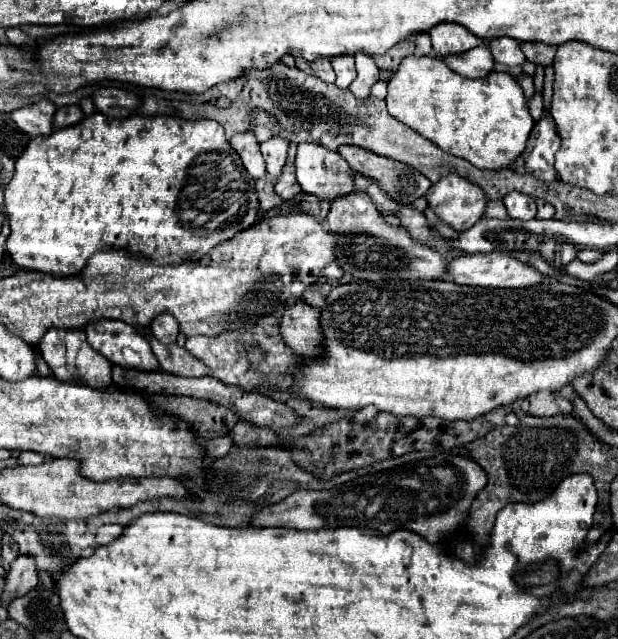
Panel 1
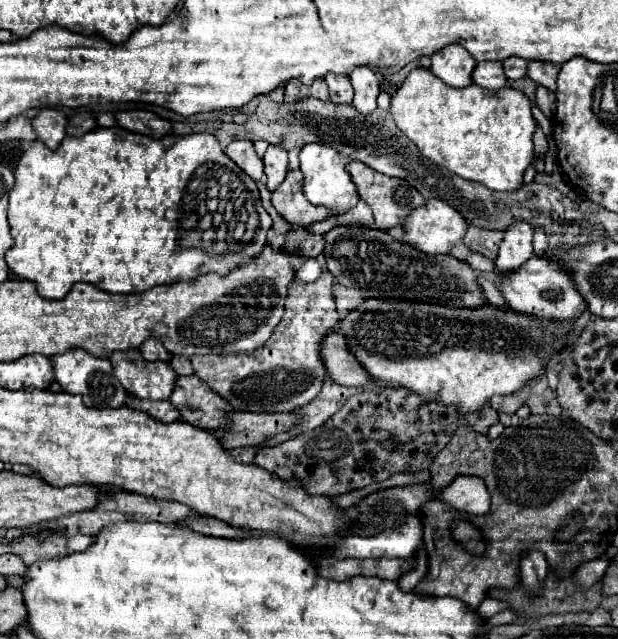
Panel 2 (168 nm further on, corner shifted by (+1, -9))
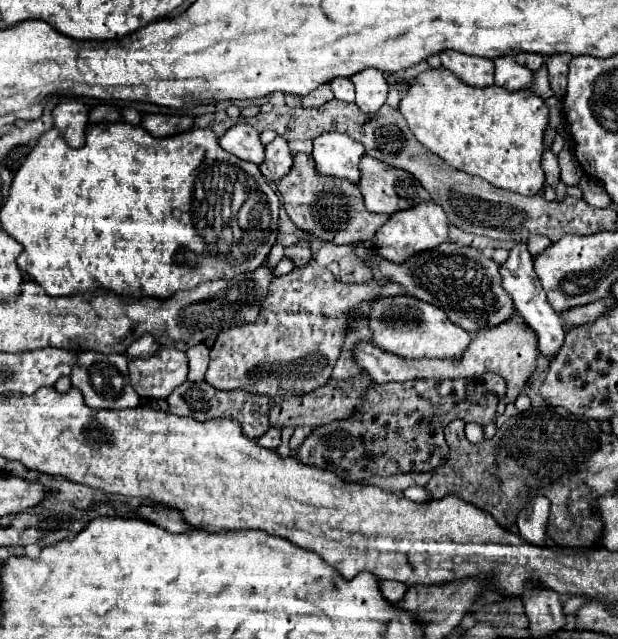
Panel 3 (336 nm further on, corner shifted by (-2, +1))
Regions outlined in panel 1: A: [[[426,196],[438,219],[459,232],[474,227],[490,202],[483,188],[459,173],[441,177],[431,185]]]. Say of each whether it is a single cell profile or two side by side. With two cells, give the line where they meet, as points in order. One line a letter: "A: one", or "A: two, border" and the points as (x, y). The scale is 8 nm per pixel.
A: one

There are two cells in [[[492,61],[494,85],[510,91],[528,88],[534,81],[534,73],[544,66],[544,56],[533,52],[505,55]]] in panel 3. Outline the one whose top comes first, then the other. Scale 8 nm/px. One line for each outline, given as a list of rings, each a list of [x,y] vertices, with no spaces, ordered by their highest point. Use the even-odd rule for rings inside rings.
[[[523,52],[520,54],[514,54],[516,62],[523,67],[527,67],[529,70],[536,73],[544,66],[544,56],[541,56],[533,52]]]
[[[505,55],[492,59],[494,64],[494,85],[515,91],[526,89],[534,81],[534,72],[520,66],[514,55]]]

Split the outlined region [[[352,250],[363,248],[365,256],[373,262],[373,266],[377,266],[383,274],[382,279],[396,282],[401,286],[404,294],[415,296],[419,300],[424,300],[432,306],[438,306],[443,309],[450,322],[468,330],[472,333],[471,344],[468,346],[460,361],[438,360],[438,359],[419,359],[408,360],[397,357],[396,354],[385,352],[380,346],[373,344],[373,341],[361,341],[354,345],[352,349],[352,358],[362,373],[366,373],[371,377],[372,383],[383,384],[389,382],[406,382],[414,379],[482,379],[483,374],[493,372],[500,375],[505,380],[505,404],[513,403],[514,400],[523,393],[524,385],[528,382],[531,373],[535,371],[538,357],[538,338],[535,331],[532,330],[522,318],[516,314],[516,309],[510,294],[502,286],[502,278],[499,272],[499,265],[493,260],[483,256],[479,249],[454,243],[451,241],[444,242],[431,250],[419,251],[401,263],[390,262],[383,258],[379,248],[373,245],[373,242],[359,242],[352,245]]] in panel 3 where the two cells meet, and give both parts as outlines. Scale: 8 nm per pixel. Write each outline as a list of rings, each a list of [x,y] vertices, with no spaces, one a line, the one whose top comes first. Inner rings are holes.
[[[372,241],[355,243],[352,247],[354,251],[357,248],[365,250],[365,256],[383,274],[382,279],[396,282],[406,295],[443,309],[450,322],[455,322],[468,332],[498,326],[516,314],[510,294],[502,286],[499,265],[483,256],[479,249],[447,241],[431,250],[412,254],[406,261],[395,263],[383,258]]]
[[[515,314],[498,326],[483,328],[472,333],[471,344],[460,361],[428,358],[408,360],[385,352],[380,346],[373,344],[373,341],[361,341],[354,345],[352,358],[362,373],[371,377],[372,383],[380,385],[414,379],[482,379],[483,374],[491,371],[505,380],[505,404],[510,404],[523,393],[524,385],[531,377],[531,373],[535,371],[538,353],[538,338],[535,331],[521,315]]]

